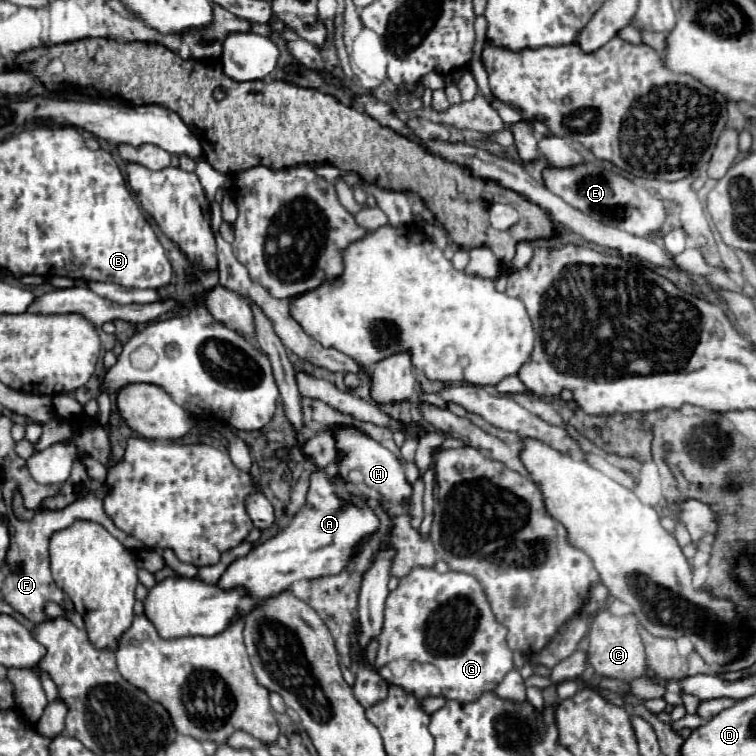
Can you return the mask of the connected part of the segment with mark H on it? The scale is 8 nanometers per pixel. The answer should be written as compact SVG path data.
M355 426L335 428L333 438L337 438L337 466L343 480L355 482L353 486L357 490L377 500L379 504L403 504L403 500L411 498L413 488L407 484L403 464L393 452L389 452L385 446L381 446Z

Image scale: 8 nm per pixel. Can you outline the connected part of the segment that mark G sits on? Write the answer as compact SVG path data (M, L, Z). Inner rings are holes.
M415 568L409 576L401 578L399 588L393 590L393 592L389 592L389 596L387 596L387 604L385 604L385 628L383 628L381 634L377 636L377 640L379 640L379 652L377 652L377 658L375 658L375 670L385 678L385 682L395 684L395 686L401 686L407 694L415 694L417 698L443 696L445 700L475 702L481 694L495 690L495 686L503 680L503 676L513 668L513 652L507 648L505 634L507 634L507 630L495 620L495 616L493 616L493 612L491 612L491 606L489 606L489 602L487 602L487 596L483 594L481 584L479 584L473 576L463 574L463 572L445 572L445 574L439 574L439 572L435 572L435 568ZM391 662L401 662L399 666L405 666L405 668L399 670L399 674L395 674L395 672L391 670L391 666L389 666Z

